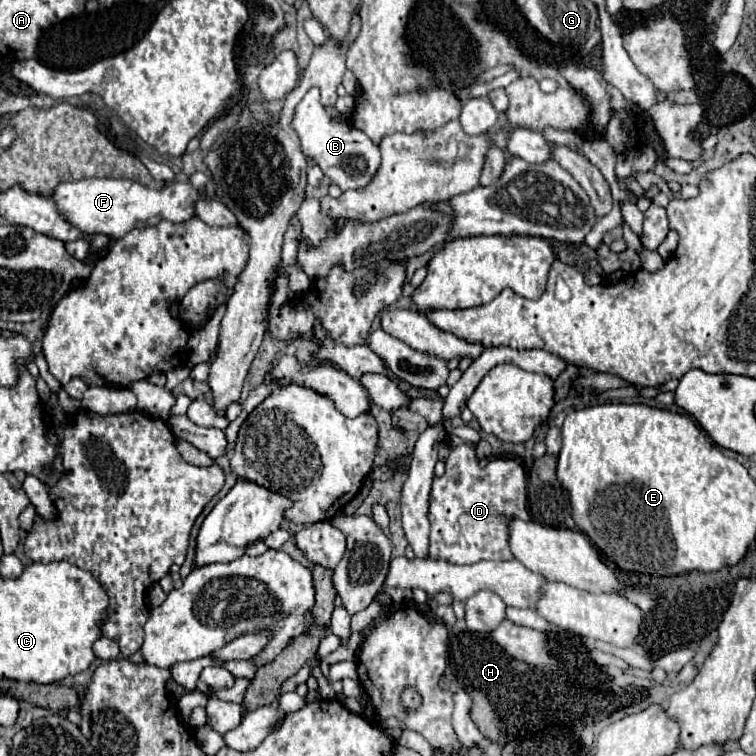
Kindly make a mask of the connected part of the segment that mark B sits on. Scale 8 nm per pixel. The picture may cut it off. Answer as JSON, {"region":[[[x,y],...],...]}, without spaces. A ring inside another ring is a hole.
{"region":[[[309,90],[307,96],[295,110],[295,120],[291,124],[301,140],[303,154],[317,162],[325,176],[331,178],[343,192],[345,190],[361,190],[365,188],[379,170],[381,156],[377,144],[373,144],[361,130],[351,128],[347,122],[333,120],[329,110],[325,110],[319,102],[319,90]]]}

